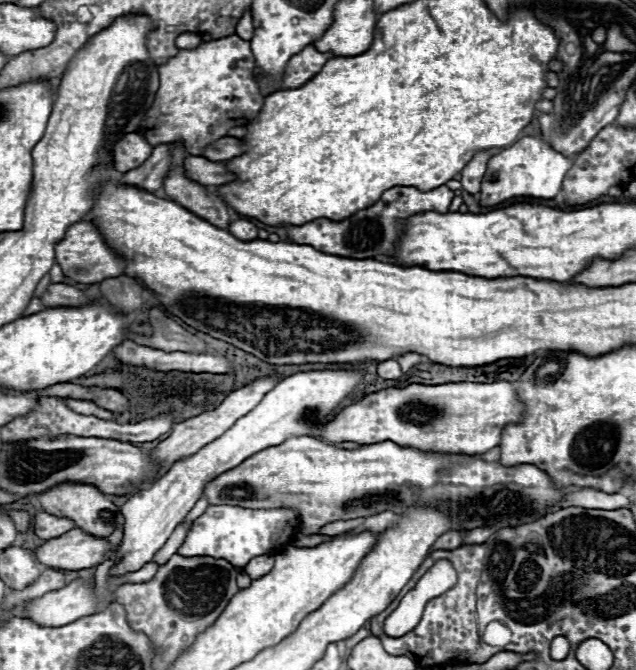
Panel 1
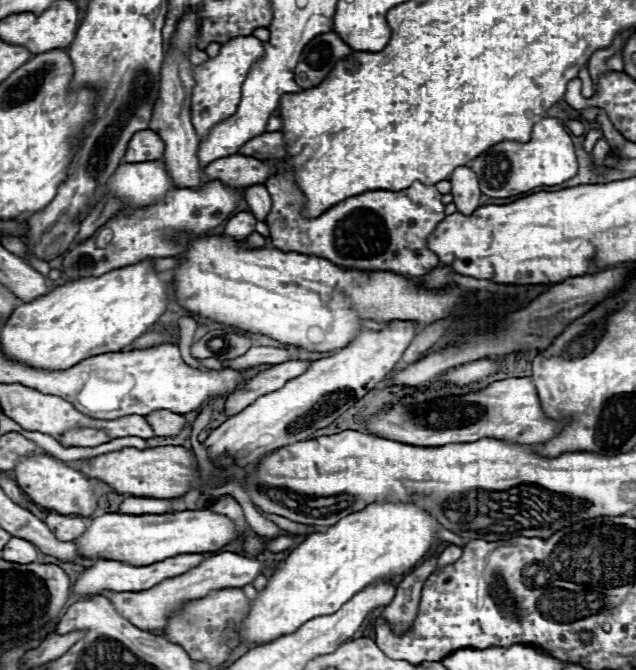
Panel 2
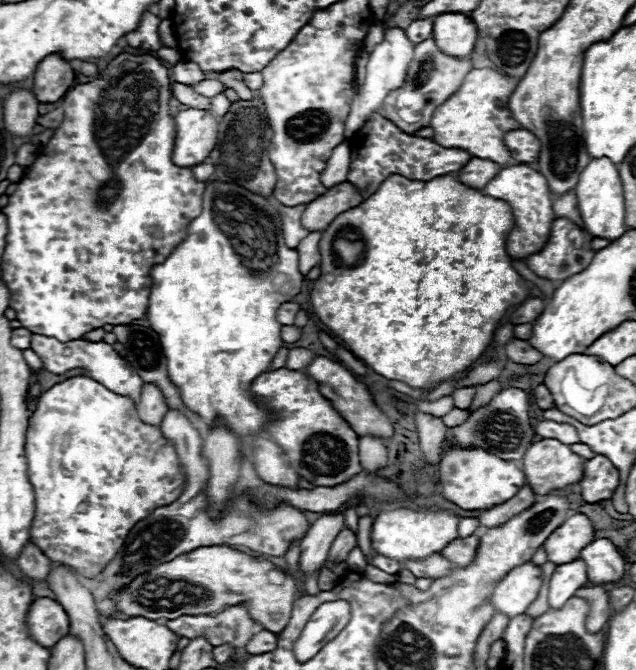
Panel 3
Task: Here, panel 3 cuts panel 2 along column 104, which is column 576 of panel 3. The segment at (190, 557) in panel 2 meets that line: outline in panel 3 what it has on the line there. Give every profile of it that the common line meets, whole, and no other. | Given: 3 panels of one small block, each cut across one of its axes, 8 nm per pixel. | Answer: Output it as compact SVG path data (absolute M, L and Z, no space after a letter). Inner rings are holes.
M574 560L562 566L556 566L554 574L550 576L548 586L548 602L552 608L562 608L578 588L584 588L588 582L586 564L584 560Z

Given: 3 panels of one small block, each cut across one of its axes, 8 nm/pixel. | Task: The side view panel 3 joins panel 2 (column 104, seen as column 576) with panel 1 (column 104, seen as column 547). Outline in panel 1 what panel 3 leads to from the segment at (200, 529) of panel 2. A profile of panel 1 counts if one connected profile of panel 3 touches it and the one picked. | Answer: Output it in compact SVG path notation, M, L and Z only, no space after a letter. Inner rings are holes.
M78 528L46 540L34 550L36 560L54 570L82 570L98 566L108 550L108 540L94 538Z

